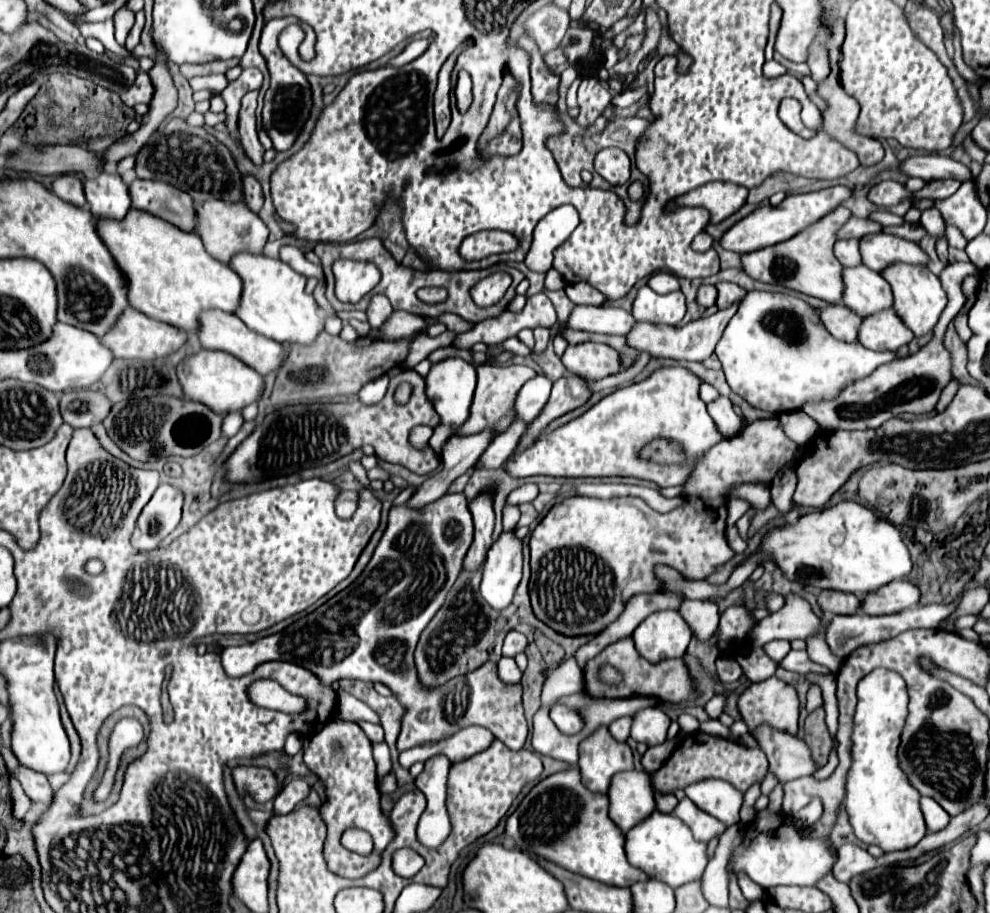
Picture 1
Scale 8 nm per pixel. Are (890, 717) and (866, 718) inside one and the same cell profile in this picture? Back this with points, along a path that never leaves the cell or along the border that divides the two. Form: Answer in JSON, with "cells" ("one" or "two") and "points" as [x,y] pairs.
{"cells":"one","points":[[892,716]]}

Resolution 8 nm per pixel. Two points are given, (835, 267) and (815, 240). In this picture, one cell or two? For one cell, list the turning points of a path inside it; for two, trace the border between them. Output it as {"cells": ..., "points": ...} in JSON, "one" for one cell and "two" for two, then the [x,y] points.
{"cells":"one","points":[[823,257]]}

